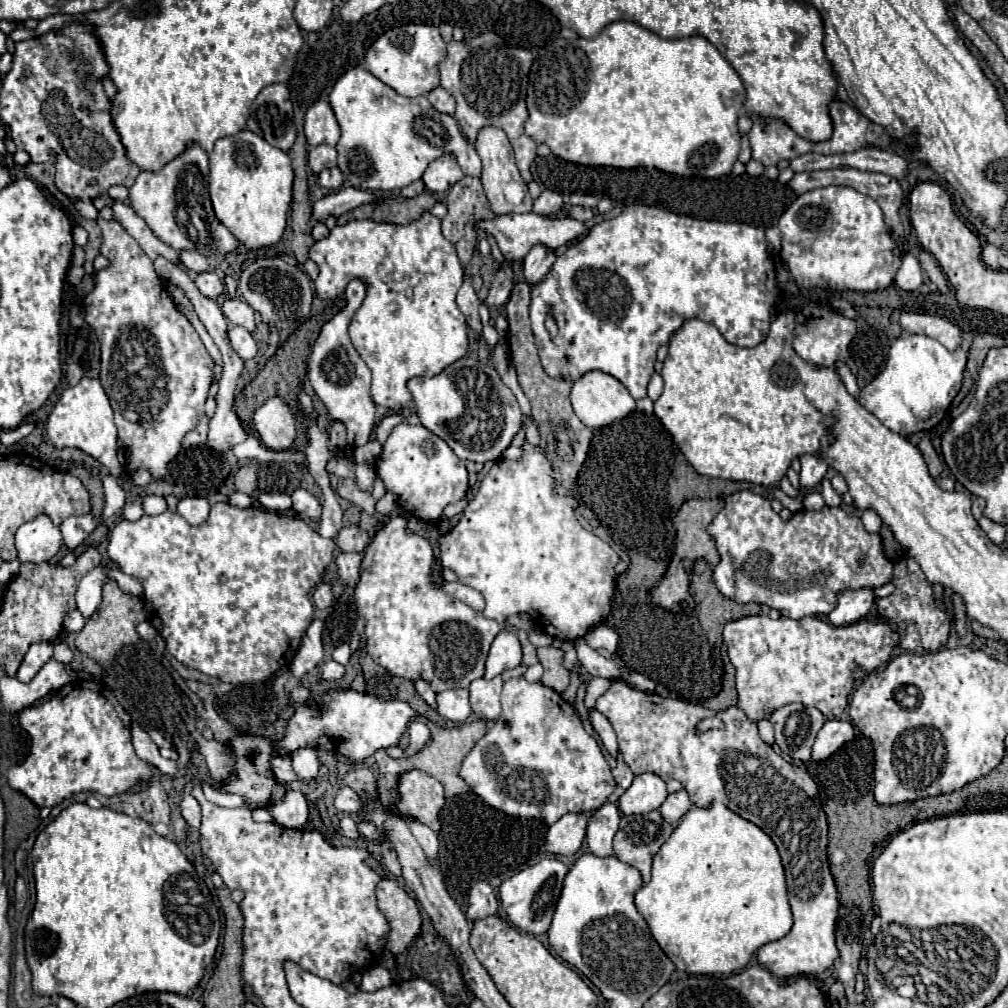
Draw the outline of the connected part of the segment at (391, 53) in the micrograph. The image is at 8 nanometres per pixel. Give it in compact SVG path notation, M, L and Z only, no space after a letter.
M403 24L383 32L365 52L363 68L397 90L401 96L423 96L439 86L439 62L447 58L447 44L431 24Z

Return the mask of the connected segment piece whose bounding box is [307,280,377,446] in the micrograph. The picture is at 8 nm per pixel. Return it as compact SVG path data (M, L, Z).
M353 280L349 282L347 290L345 290L345 298L347 304L341 312L337 312L319 332L311 358L307 362L307 376L311 380L313 390L317 392L317 396L323 400L323 404L327 406L329 414L343 422L347 428L347 436L351 436L351 444L353 446L363 446L365 442L369 442L369 434L375 426L375 402L371 400L371 372L365 366L365 362L361 360L361 356L357 354L357 350L351 344L349 338L349 322L353 318L353 314L357 312L357 308L361 306L363 298L365 298L365 284L361 280Z

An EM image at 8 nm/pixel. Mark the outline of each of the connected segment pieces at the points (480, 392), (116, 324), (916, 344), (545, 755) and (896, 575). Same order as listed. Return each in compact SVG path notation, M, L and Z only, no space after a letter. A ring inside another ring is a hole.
M461 358L453 362L449 368L445 368L441 374L433 378L411 378L407 382L407 388L413 396L415 402L415 412L421 420L421 424L443 438L453 452L463 458L463 460L473 460L473 462L487 462L487 460L497 460L501 452L511 444L513 436L521 428L521 410L519 404L513 396L513 392L501 382L499 374L491 364L481 366L479 360L473 358Z
M97 216L95 222L103 232L101 254L107 256L111 264L95 274L95 288L83 298L82 309L85 322L93 328L101 344L99 380L115 412L119 440L129 452L127 468L149 470L153 480L163 480L169 474L171 462L181 452L181 442L185 434L195 430L201 416L205 414L203 406L213 384L215 362L211 360L191 322L167 296L161 278L153 270L153 260L137 246L137 242L133 242L125 228L115 220L103 220L101 216Z
M925 334L899 336L891 344L885 370L861 390L859 402L895 434L909 436L919 430L929 430L945 418L951 400L957 396L965 362L967 352L963 348L949 352Z
M523 676L511 678L503 686L503 714L487 730L487 734L463 758L459 776L473 788L477 796L491 808L515 818L543 818L555 824L563 814L593 812L601 808L615 790L611 768L593 736L589 736L569 702L543 684L527 682Z
M902 555L894 562L893 584L895 592L887 598L877 600L877 612L879 614L893 614L889 620L893 624L903 626L901 642L899 646L909 652L935 652L937 648L947 644L951 622L947 614L935 606L931 598L931 584L927 582L925 574L917 566L917 562L907 555Z

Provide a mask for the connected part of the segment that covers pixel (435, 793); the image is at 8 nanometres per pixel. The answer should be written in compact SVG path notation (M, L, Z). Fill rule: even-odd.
M411 770L399 778L399 802L393 810L399 816L413 816L427 824L431 830L439 830L439 812L445 804L443 786L429 774Z

